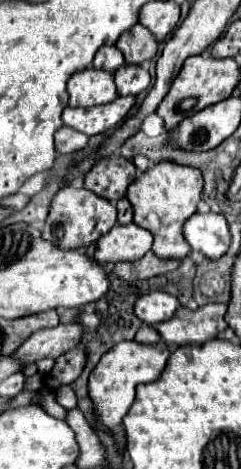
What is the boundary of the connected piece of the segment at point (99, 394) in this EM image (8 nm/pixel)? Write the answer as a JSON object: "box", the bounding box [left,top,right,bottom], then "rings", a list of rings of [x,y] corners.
{"box":[87,340,169,435],"rings":[[[131,340],[125,344],[117,344],[113,350],[109,350],[91,372],[89,384],[87,384],[87,394],[91,398],[93,410],[97,412],[97,420],[116,434],[125,435],[122,425],[123,416],[119,416],[119,412],[129,410],[129,406],[133,404],[133,394],[137,384],[153,382],[157,374],[165,368],[167,358],[169,358],[169,352],[163,342],[155,346],[147,346],[147,344],[137,344]]]}

